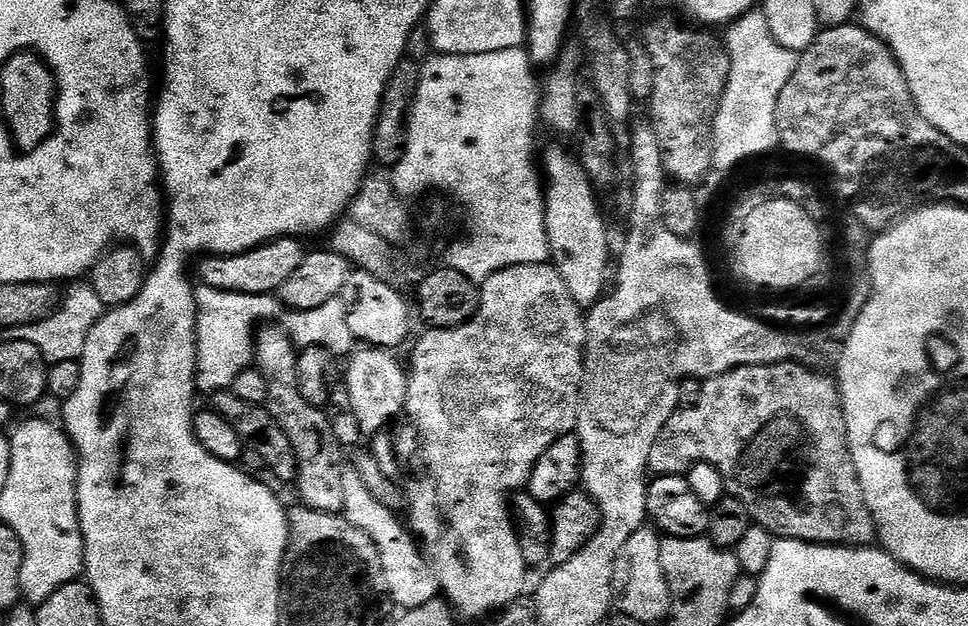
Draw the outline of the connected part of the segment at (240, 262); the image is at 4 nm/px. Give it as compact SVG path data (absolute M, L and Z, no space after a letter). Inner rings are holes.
M282 236L271 240L261 248L243 252L237 256L204 256L199 261L200 281L206 288L223 292L241 292L242 294L262 294L271 296L279 293L281 286L300 269L306 255L305 241L291 236Z

